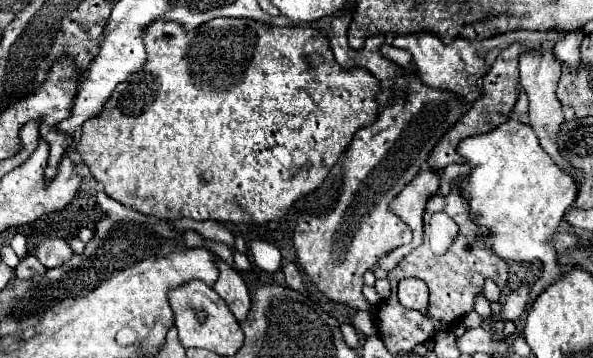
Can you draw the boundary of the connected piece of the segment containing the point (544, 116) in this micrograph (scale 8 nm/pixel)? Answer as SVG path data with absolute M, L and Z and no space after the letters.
M543 42L539 44L539 48L543 48L543 56L521 56L519 58L519 72L521 72L521 86L527 92L529 98L529 126L533 128L533 132L537 134L541 146L549 152L551 158L555 158L555 162L563 168L569 170L563 162L563 158L557 152L557 144L555 144L555 136L559 132L559 124L563 122L563 112L561 112L561 102L557 100L557 82L561 78L561 68L559 64L555 64L553 58L553 42Z

